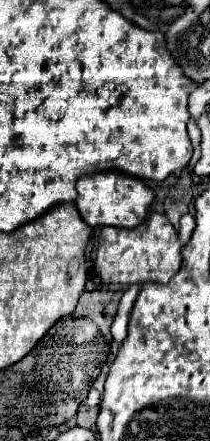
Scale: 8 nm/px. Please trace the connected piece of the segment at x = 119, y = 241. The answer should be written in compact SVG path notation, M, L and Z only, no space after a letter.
M151 213L145 223L137 229L103 227L99 233L97 257L93 263L93 273L101 283L169 283L169 279L181 267L181 241L169 219L161 213Z

